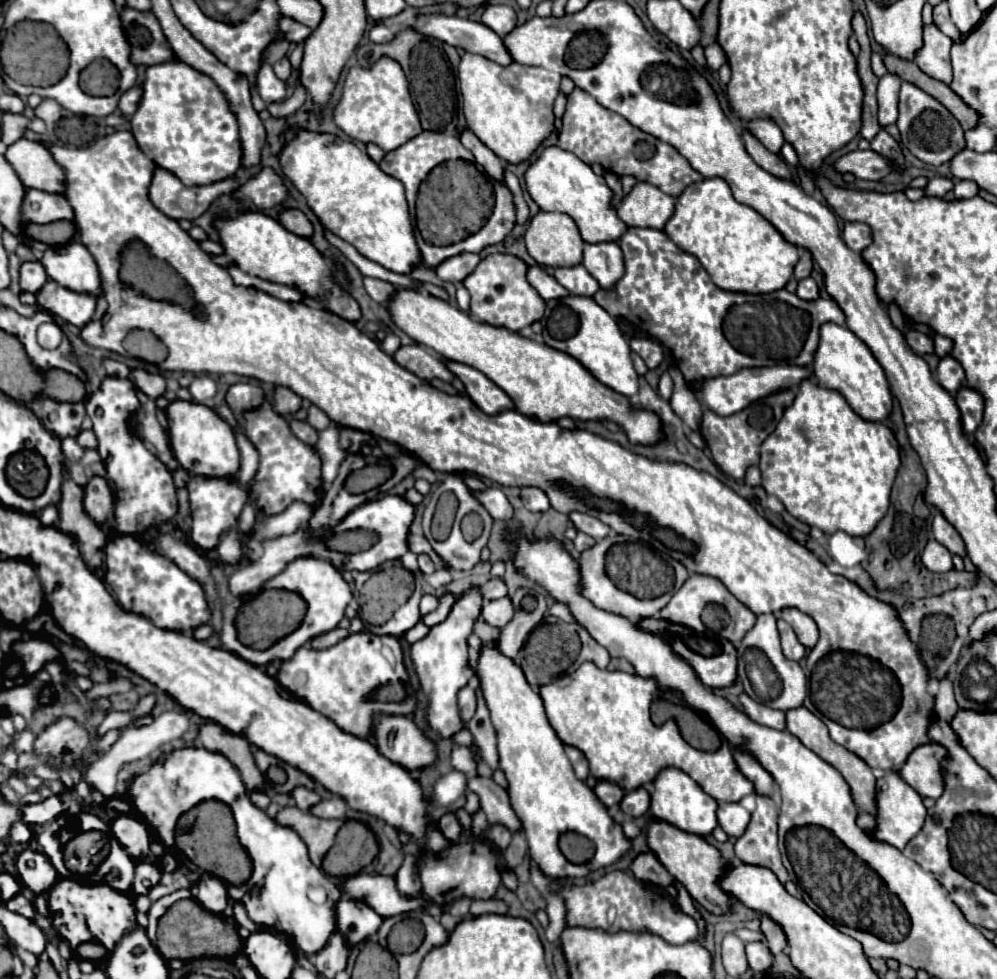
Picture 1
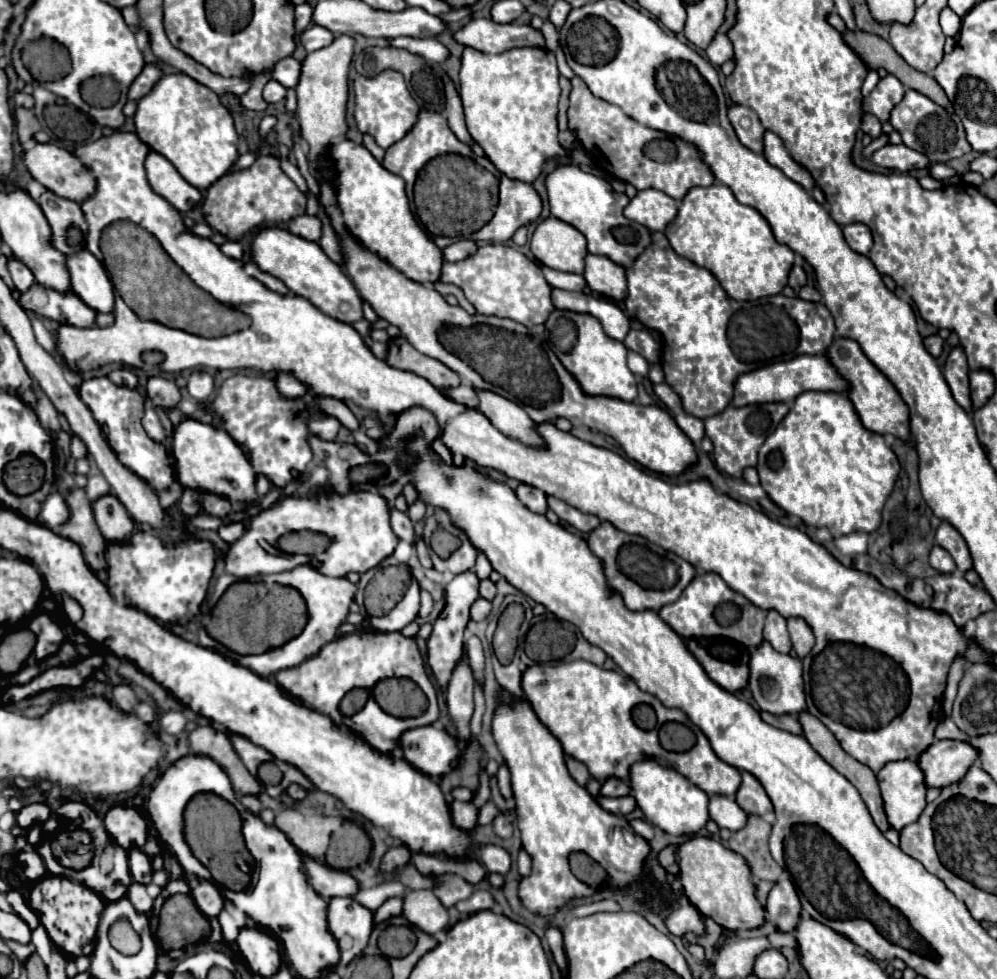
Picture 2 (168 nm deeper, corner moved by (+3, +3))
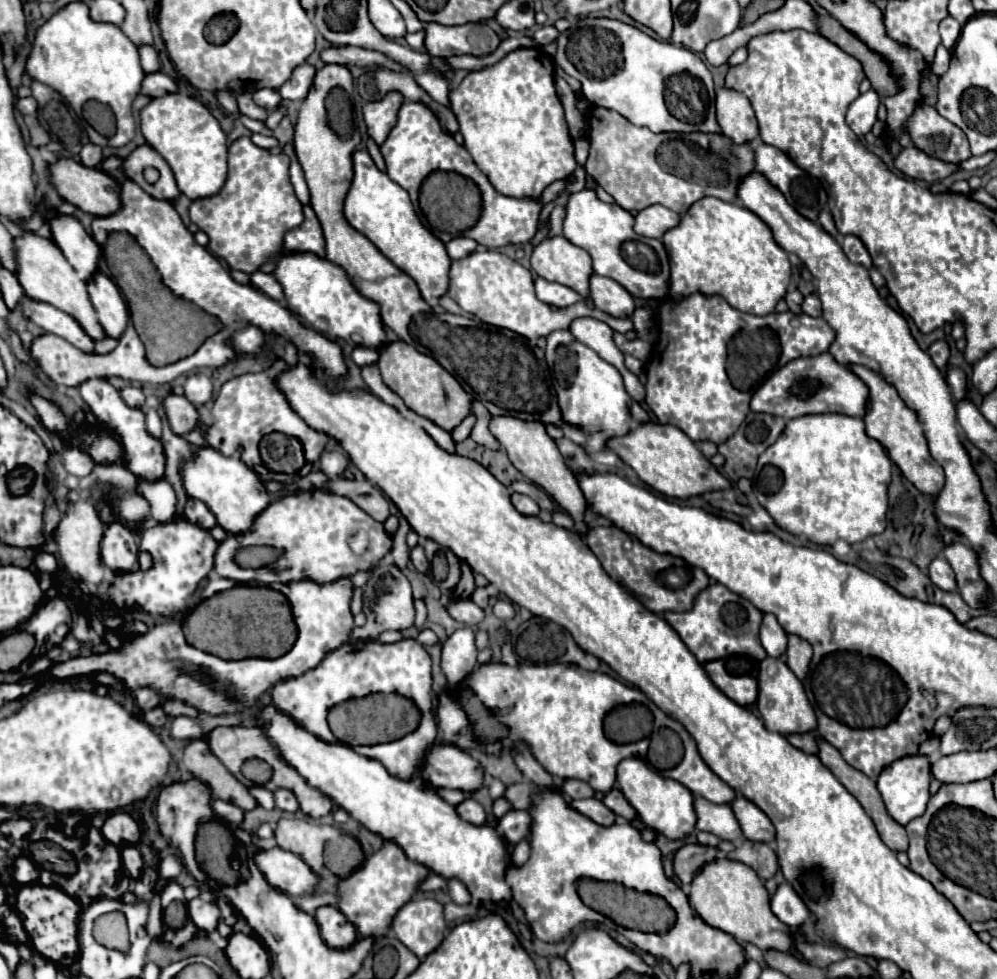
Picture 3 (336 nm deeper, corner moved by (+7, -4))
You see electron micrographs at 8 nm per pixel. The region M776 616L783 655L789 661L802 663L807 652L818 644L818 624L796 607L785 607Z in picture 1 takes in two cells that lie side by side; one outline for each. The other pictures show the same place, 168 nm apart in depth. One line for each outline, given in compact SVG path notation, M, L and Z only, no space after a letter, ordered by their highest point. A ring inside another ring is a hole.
M785 607L776 616L792 626L794 633L798 636L799 643L802 643L808 651L817 646L819 640L818 624L810 615L799 611L796 607Z
M777 618L777 626L779 631L779 642L783 655L789 661L802 663L807 657L807 648L799 643L798 636L794 633L794 629L783 619Z

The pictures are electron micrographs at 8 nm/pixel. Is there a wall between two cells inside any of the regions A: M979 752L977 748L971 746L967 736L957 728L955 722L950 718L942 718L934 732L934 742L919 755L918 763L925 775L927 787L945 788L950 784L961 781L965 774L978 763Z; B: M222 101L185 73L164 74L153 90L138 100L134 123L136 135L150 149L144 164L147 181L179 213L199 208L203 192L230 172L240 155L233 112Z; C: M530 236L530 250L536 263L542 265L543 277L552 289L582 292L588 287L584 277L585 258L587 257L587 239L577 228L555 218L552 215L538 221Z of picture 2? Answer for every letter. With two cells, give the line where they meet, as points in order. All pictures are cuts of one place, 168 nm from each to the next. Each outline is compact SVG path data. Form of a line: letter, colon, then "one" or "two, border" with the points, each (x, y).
A: two, border (934, 739), (962, 739), (967, 741)
B: two, border (150, 150), (158, 151), (186, 181), (202, 192)
C: two, border (542, 267), (546, 266), (583, 275)

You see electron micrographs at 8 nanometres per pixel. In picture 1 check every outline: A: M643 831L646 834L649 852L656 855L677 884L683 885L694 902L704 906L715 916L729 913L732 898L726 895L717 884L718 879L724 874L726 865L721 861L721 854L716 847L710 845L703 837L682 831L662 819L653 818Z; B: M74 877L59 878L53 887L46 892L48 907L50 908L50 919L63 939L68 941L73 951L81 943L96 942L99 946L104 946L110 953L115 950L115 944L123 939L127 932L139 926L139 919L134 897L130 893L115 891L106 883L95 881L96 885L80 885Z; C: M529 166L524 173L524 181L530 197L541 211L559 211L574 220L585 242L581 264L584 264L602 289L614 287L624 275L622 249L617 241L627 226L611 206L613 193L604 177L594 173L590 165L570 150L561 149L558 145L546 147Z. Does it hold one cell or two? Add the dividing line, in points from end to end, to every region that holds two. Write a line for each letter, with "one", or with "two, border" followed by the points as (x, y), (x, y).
A: one
B: one
C: two, border (616, 242), (614, 240), (605, 240), (585, 243)

